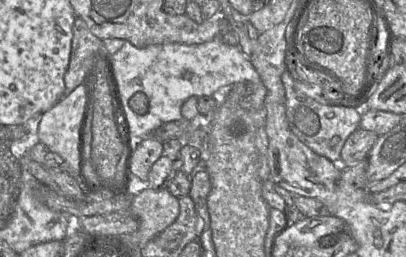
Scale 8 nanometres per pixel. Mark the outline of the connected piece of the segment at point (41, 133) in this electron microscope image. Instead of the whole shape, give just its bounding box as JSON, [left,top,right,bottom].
[37,83,89,178]

